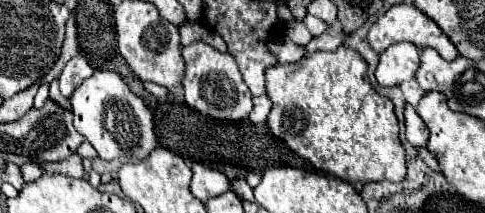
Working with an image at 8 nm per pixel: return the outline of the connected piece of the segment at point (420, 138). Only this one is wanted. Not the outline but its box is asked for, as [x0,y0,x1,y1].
[406,103,428,147]

